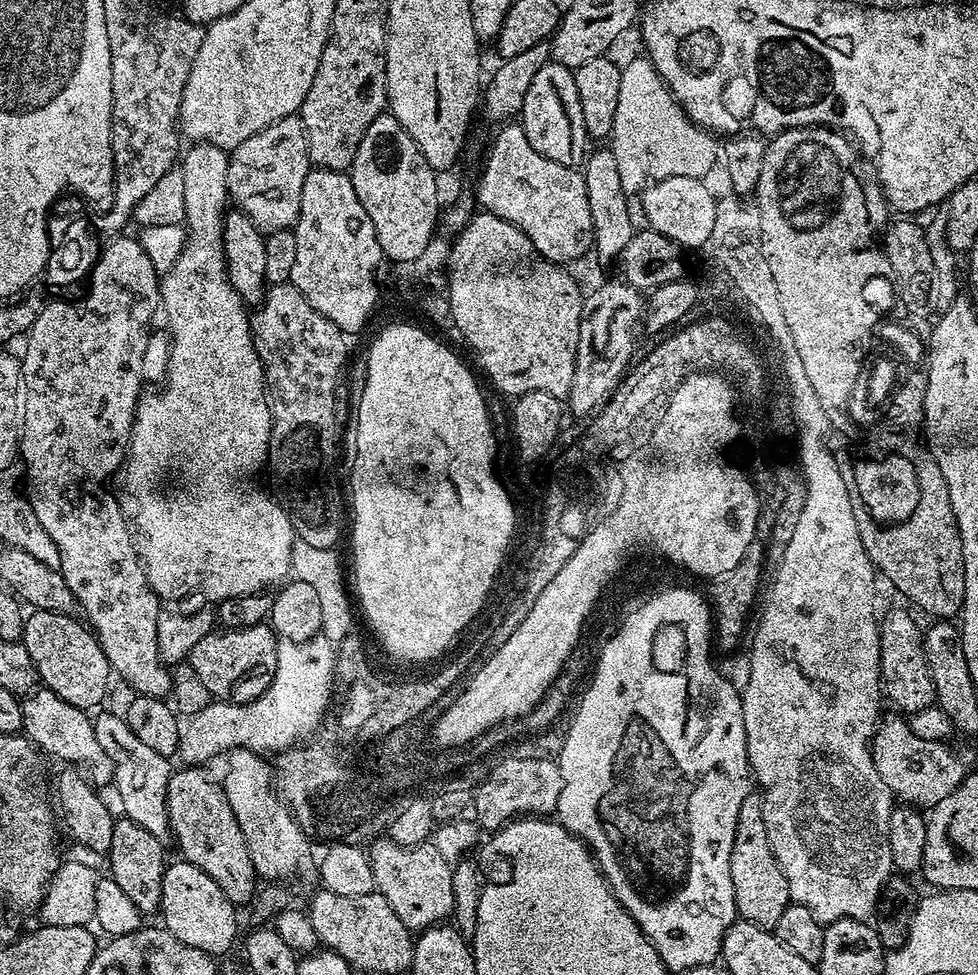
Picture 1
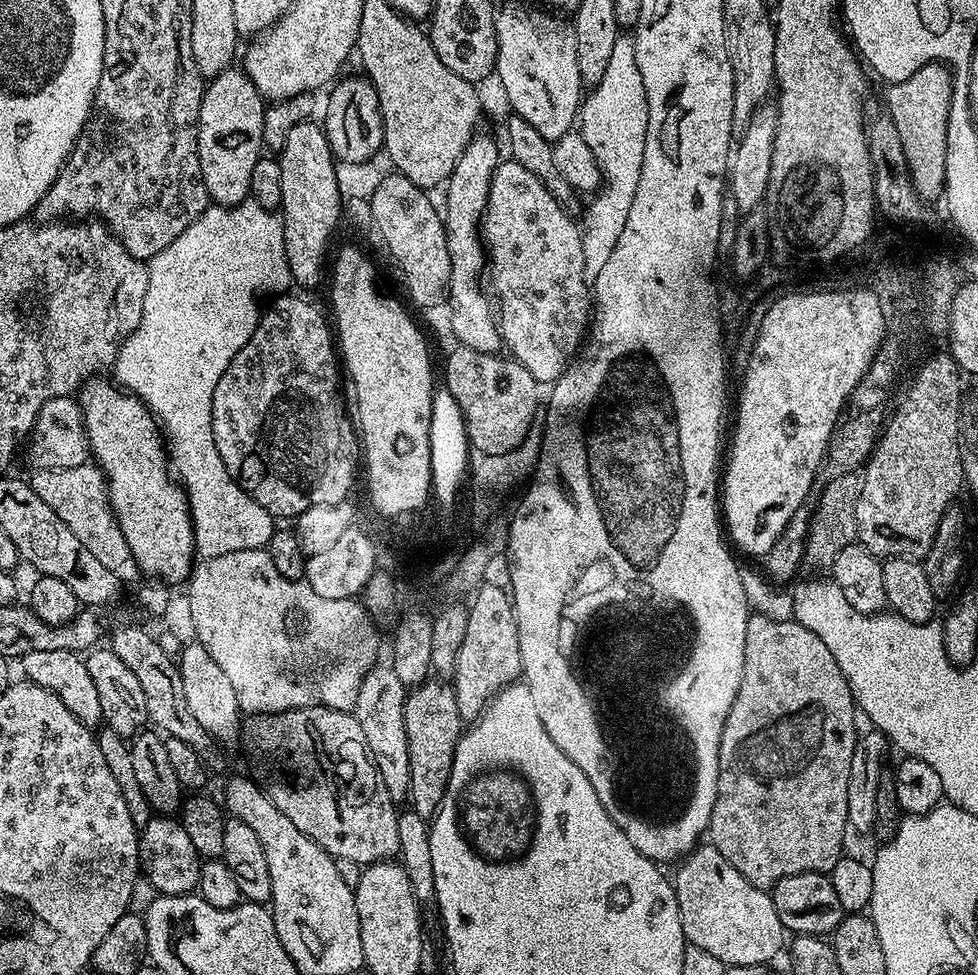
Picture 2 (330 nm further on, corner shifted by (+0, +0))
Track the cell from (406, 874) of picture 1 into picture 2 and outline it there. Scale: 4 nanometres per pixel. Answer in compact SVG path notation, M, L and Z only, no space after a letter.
M295 708L289 712L260 714L249 720L252 721L249 724L247 721L242 728L242 745L244 744L244 752L248 755L247 771L256 785L270 798L270 802L274 802L274 806L278 806L278 810L282 810L282 814L286 814L286 818L290 818L290 822L294 822L294 826L298 826L298 830L306 834L306 838L322 846L322 850L329 852L336 860L349 860L361 866L391 861L399 853L398 804L387 793L382 776L372 763L372 757L369 756L365 735L362 734L358 718L352 712L336 712L333 708Z

